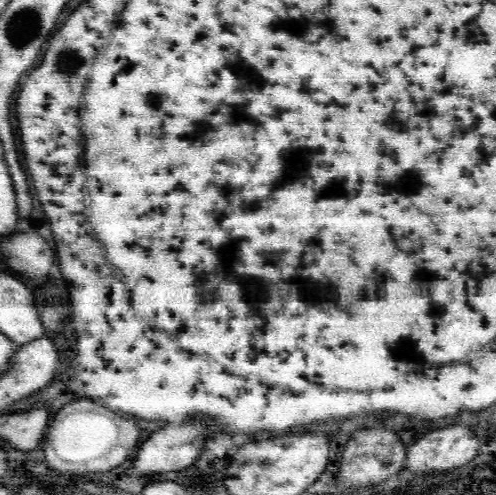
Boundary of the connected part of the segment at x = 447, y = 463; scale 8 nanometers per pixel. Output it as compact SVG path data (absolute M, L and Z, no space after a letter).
M452 424L448 428L430 432L428 436L420 438L412 448L408 448L406 468L410 468L410 471L418 473L418 475L450 471L452 468L458 468L458 466L464 466L466 462L470 462L478 454L479 448L480 438L468 424Z

